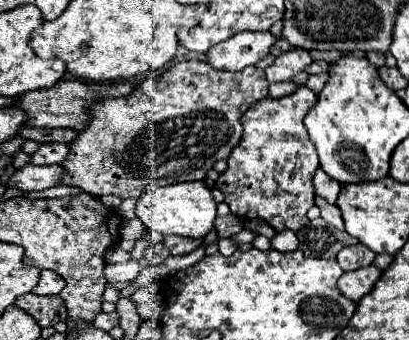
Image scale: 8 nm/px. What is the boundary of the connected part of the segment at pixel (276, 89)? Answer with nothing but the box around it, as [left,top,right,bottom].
[269,81,299,99]

